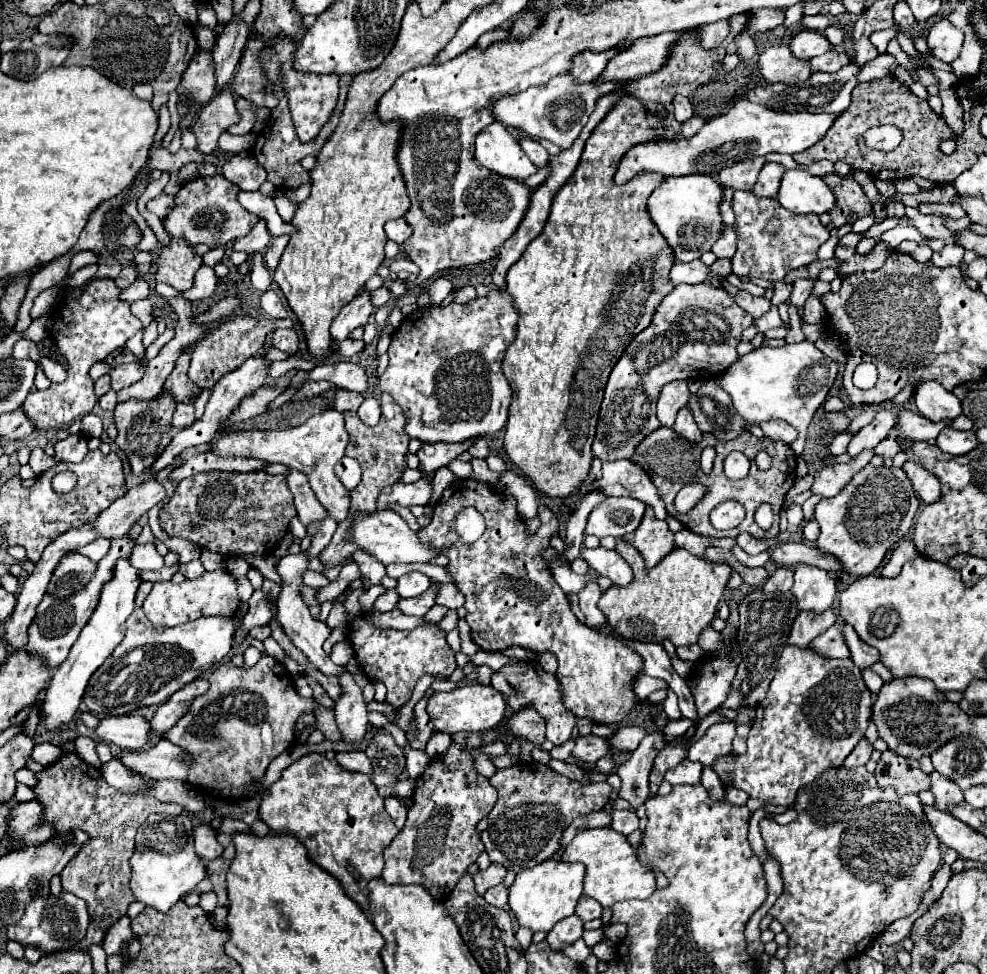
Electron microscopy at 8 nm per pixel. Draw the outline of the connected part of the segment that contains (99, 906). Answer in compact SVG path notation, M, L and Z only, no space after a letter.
M65 753L57 759L57 763L39 771L37 785L31 789L35 799L43 805L41 825L51 825L55 829L53 837L69 843L69 839L73 839L73 829L85 831L89 835L89 841L81 845L79 853L59 873L63 891L87 901L91 915L89 929L87 935L77 945L73 945L73 949L89 951L91 945L103 943L109 927L127 915L127 907L133 901L133 893L129 891L129 855L133 855L137 829L151 813L175 815L181 809L165 805L151 795L119 793L101 777L99 769L87 765L77 753Z

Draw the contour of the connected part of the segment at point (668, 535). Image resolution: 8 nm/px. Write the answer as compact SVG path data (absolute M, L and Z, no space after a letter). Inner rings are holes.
M647 507L641 525L633 533L633 545L645 559L645 569L655 567L663 557L667 557L677 545L673 531L667 527L667 521L659 521L653 515L653 509Z

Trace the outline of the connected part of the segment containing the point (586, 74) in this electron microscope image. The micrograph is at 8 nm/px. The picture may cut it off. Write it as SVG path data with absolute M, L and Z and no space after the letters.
M609 49L609 51L601 51L601 53L583 51L573 57L571 69L567 71L567 75L571 75L577 83L589 83L589 81L597 79L597 75L601 75L601 71L605 69L607 61L613 55L617 55L617 49Z

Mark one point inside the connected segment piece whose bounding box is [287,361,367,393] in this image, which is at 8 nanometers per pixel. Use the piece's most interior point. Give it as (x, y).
(347, 375)

